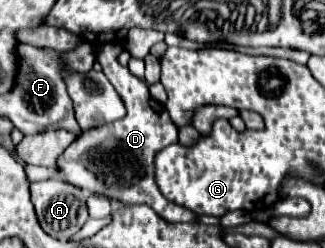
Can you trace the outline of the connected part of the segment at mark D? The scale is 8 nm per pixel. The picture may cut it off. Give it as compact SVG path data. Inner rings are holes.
M105 43L99 45L97 61L103 67L105 77L111 81L119 97L123 99L127 107L127 115L121 121L113 121L101 127L93 127L83 131L57 159L55 167L63 175L63 179L79 189L85 189L93 195L107 197L111 201L121 203L145 203L155 213L159 213L163 219L177 223L177 221L195 221L195 215L187 211L185 207L179 207L163 197L155 183L155 155L165 145L171 145L177 141L177 127L171 123L171 117L167 115L165 105L157 103L151 95L147 85L131 75L131 71L117 61L117 53L123 51L119 43ZM77 143L83 143L83 149L79 153Z

